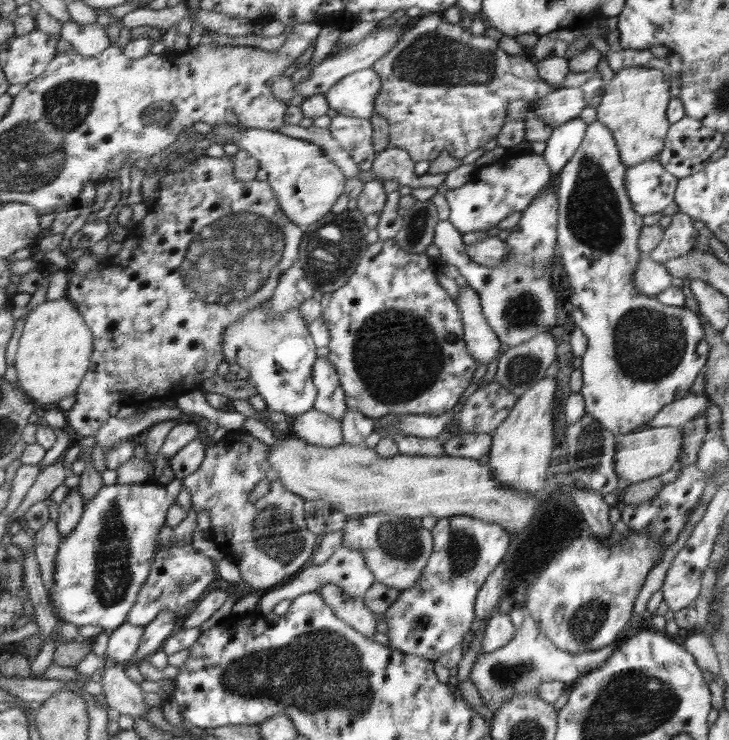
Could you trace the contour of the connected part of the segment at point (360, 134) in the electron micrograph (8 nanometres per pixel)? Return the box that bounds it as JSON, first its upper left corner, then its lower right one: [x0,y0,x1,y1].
[327,114,376,171]

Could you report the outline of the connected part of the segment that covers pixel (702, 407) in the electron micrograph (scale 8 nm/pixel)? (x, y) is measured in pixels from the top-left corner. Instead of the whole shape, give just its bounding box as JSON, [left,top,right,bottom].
[650,394,709,427]

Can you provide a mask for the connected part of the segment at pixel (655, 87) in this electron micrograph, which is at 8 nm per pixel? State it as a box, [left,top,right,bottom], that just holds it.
[597,66,670,167]

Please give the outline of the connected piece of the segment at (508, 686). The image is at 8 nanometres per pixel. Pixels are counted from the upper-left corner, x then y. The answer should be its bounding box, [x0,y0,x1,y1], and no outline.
[469,614,620,711]

